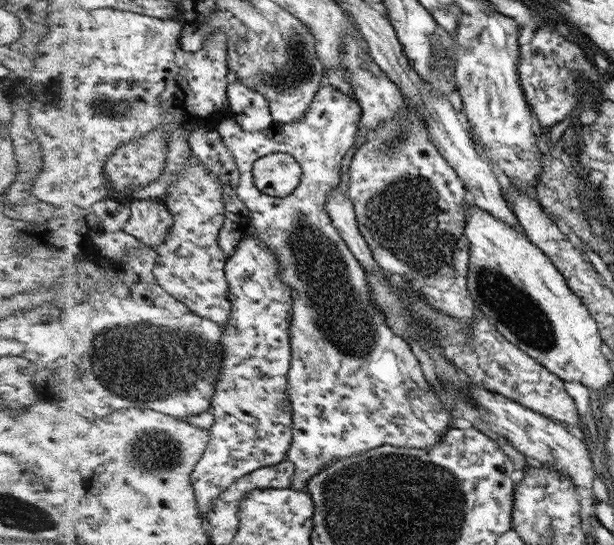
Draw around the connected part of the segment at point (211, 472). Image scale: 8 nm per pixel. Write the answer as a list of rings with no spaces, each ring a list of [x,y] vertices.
[[[252,230],[240,241],[237,251],[226,263],[233,312],[222,339],[226,358],[225,369],[214,397],[212,410],[216,415],[216,424],[211,428],[211,445],[193,474],[199,507],[203,516],[206,516],[206,522],[210,522],[209,510],[221,494],[252,472],[286,461],[295,440],[295,407],[289,386],[293,363],[291,326],[294,298],[290,284],[286,284],[282,279],[283,262],[269,244]]]

